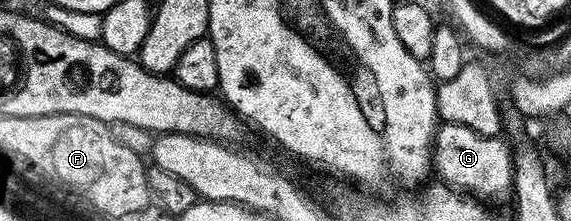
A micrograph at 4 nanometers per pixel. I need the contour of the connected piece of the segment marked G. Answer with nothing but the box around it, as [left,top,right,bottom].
[431,122,515,201]

